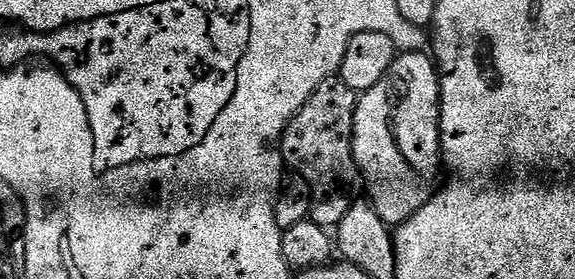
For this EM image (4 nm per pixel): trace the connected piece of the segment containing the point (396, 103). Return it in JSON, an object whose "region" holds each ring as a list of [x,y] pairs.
{"region":[[[404,51],[395,54],[392,61],[392,69],[388,69],[388,73],[384,73],[384,77],[380,77],[380,81],[376,81],[376,85],[372,85],[372,89],[361,92],[358,97],[358,104],[354,113],[354,164],[358,167],[358,174],[361,182],[366,183],[366,191],[369,202],[373,203],[376,213],[391,229],[397,229],[402,224],[407,223],[412,216],[420,209],[424,209],[424,205],[433,197],[436,190],[434,182],[438,179],[438,171],[440,175],[440,152],[442,142],[440,141],[440,81],[438,80],[437,66],[426,51]]]}

